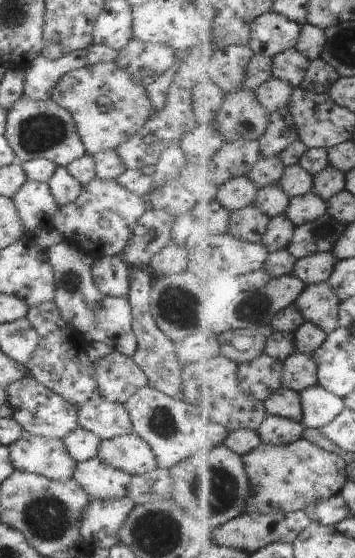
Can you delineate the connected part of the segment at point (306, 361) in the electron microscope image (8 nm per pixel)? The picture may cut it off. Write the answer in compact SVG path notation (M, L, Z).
M298 351L284 363L283 384L287 389L294 389L303 393L311 386L319 384L320 367L313 355Z

